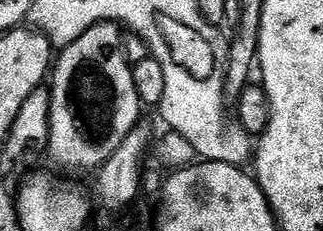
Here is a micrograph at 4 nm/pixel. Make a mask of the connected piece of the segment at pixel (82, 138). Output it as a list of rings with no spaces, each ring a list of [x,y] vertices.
[[[103,21],[99,25],[89,27],[72,45],[62,46],[60,55],[53,65],[49,77],[51,90],[51,106],[49,107],[49,139],[47,140],[46,156],[51,156],[55,165],[63,169],[91,169],[98,171],[121,147],[121,142],[135,125],[140,124],[139,109],[141,102],[137,95],[137,87],[133,83],[133,65],[123,54],[123,37],[118,24]]]

